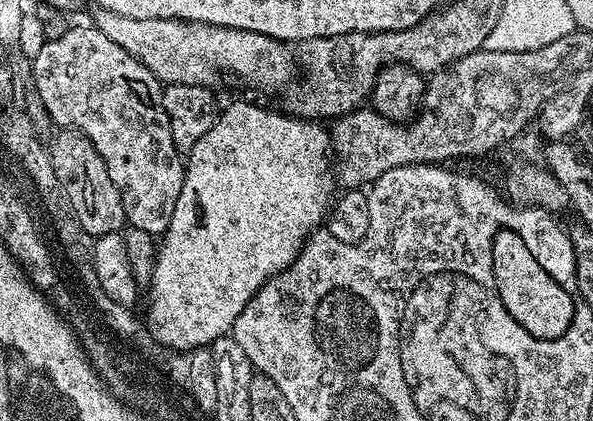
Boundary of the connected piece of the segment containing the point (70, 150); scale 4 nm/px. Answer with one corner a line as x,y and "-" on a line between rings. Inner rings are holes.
63,128
57,134
59,136
54,141
49,141
48,153
56,179
67,195
80,226
93,238
122,232
126,224
124,202
112,178
108,178
108,170
96,146
92,146
90,139
75,128

